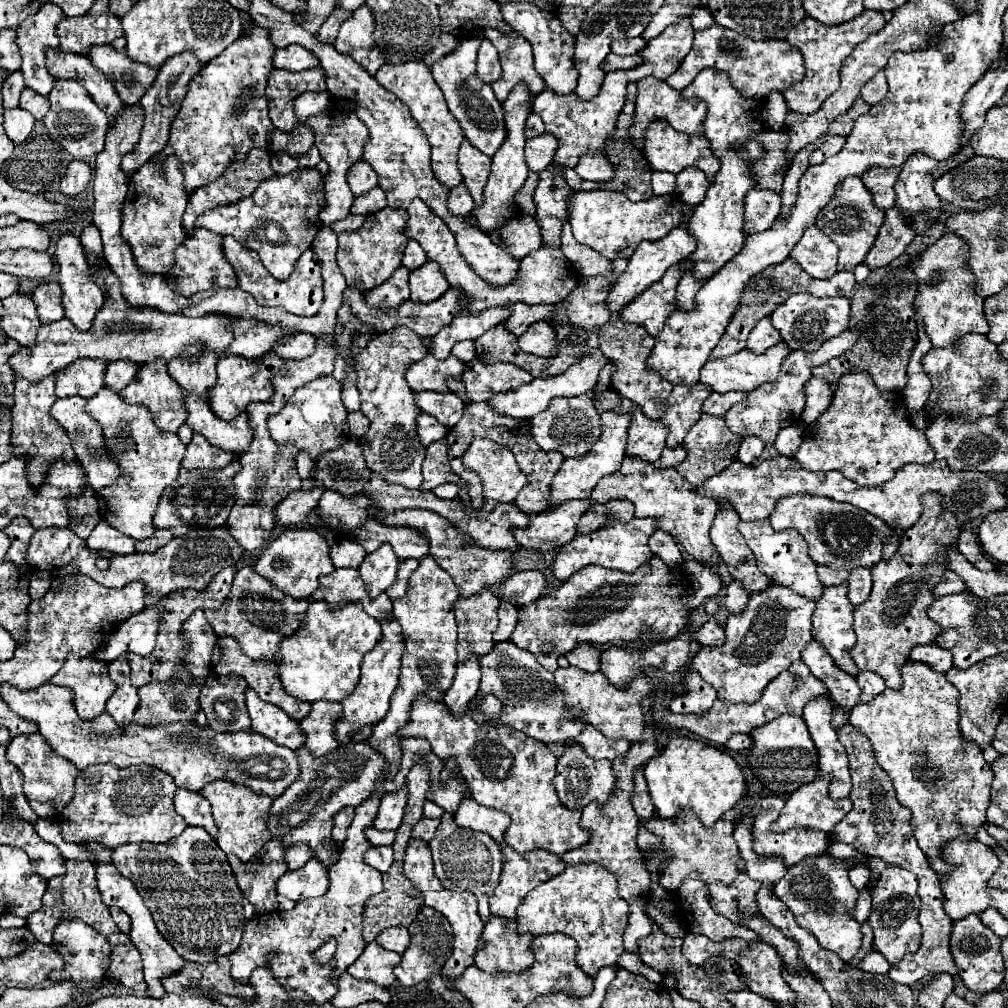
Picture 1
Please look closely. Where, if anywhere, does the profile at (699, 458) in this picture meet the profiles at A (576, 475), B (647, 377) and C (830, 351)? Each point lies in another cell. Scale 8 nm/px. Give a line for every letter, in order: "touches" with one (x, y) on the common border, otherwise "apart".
A: apart
B: apart
C: touches (731, 429)

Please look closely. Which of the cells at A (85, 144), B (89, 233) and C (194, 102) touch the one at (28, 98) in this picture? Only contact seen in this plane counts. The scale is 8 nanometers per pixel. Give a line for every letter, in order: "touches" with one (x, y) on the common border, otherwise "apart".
A: touches (48, 109)
B: apart
C: apart

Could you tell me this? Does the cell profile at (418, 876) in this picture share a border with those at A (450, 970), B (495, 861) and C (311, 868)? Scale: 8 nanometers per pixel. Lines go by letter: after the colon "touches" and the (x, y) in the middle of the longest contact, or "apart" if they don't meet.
A: touches (431, 890)
B: touches (433, 865)
C: apart

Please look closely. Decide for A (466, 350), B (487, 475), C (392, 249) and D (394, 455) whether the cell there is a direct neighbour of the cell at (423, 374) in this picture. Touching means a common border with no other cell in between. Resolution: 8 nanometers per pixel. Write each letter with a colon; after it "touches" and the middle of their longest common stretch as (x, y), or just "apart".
A: touches (458, 358)
B: apart
C: apart
D: touches (407, 368)

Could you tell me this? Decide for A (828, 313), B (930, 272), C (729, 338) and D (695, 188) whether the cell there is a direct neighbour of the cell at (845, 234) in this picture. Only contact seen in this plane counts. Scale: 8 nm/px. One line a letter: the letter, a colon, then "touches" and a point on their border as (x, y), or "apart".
A: apart
B: apart
C: touches (845, 270)
D: apart

